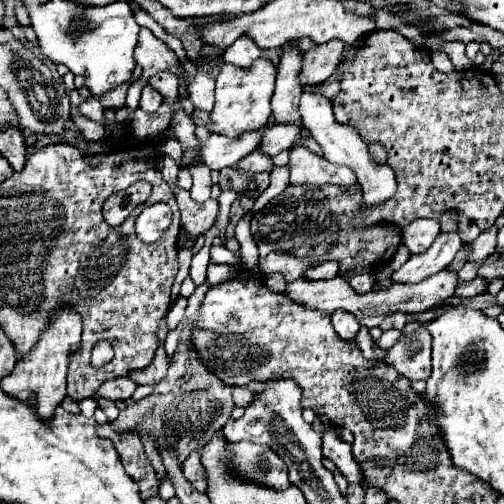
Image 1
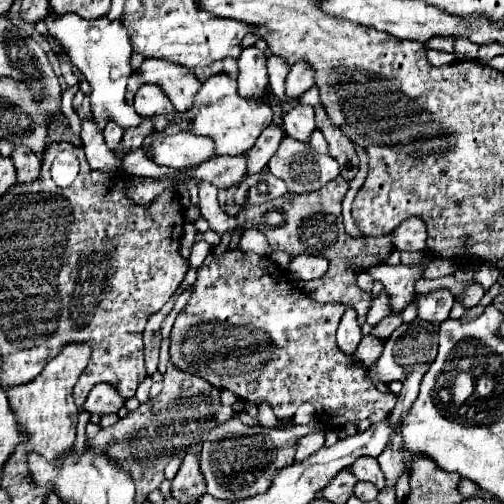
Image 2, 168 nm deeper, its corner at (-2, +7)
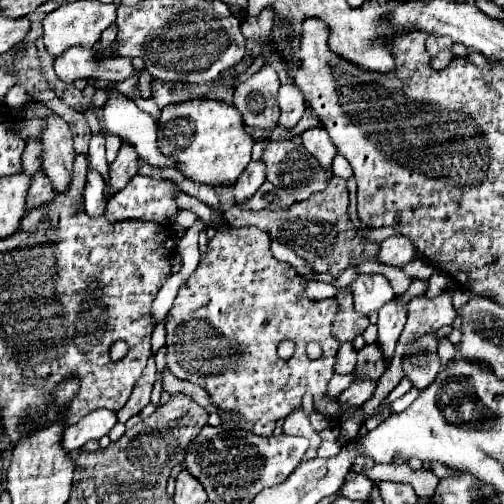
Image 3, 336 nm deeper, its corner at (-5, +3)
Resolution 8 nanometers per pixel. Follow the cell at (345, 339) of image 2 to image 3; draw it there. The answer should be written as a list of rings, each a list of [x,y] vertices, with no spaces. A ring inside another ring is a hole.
[[[344,342],[338,350],[338,358],[336,358],[336,372],[338,374],[348,374],[354,370],[356,366],[356,348],[352,346],[352,342]]]

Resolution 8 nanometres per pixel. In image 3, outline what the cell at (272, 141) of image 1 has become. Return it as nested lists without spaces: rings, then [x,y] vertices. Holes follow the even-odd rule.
[[[252,160],[246,170],[240,174],[240,180],[234,184],[234,198],[236,202],[244,202],[248,196],[252,196],[260,184],[266,180],[266,168],[262,160]]]

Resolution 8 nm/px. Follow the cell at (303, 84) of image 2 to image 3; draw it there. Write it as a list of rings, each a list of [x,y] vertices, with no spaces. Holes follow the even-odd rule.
[[[280,86],[278,92],[278,106],[280,106],[280,126],[292,128],[298,124],[306,110],[306,102],[302,92],[296,86]]]

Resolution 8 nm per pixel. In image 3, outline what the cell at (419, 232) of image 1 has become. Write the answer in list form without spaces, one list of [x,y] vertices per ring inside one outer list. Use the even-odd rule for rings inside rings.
[[[402,234],[386,238],[380,246],[382,246],[380,248],[380,262],[390,264],[390,266],[398,266],[398,268],[412,262],[414,252],[416,252],[412,240],[408,236],[402,236]]]

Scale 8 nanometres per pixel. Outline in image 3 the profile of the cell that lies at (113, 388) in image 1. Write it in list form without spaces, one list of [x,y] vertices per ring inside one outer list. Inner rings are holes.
[[[96,408],[88,416],[84,416],[84,420],[66,428],[62,438],[64,448],[72,452],[76,448],[82,448],[88,440],[100,440],[104,434],[112,430],[116,422],[118,422],[116,412],[108,408]]]

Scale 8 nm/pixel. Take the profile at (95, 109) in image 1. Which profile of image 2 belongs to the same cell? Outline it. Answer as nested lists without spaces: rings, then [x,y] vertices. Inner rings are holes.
[[[107,122],[107,126],[105,126],[105,132],[103,132],[103,136],[105,136],[105,144],[111,148],[111,150],[115,150],[117,146],[119,146],[119,142],[121,142],[121,136],[123,136],[123,130],[117,126],[117,124],[109,124]]]

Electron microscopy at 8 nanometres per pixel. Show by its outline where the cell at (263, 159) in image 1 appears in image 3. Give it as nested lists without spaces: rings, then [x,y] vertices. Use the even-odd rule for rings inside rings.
[[[136,174],[124,190],[116,192],[110,200],[108,200],[108,206],[106,206],[106,216],[108,220],[116,222],[116,220],[152,220],[152,222],[160,222],[160,224],[170,224],[174,222],[176,218],[176,212],[178,212],[178,206],[176,206],[176,196],[174,196],[174,190],[178,190],[178,184],[172,182],[172,180],[158,180],[158,178],[152,178],[152,176],[142,176],[142,174]]]

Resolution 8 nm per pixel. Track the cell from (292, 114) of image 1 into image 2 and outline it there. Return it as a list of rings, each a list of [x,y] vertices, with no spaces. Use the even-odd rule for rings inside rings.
[[[295,106],[295,110],[291,110],[283,116],[283,126],[291,138],[295,138],[299,142],[309,142],[313,130],[315,130],[313,108],[311,106]]]

